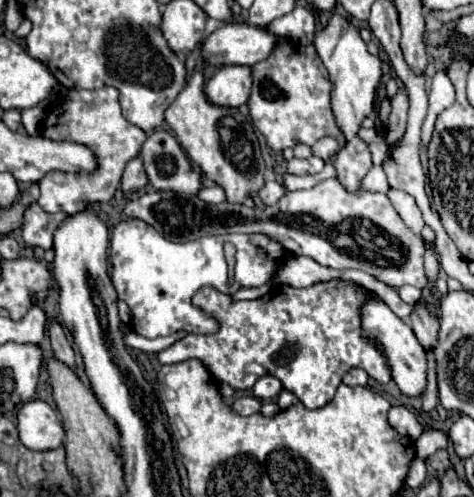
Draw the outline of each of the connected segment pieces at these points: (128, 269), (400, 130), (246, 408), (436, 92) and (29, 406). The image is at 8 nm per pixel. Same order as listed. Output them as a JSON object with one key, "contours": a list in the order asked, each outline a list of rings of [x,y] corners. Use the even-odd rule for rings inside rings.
{"contours":[[[[140,219],[120,221],[110,239],[114,289],[118,299],[126,301],[132,309],[132,331],[148,339],[172,335],[176,331],[216,333],[216,319],[206,317],[206,313],[194,307],[190,303],[192,295],[206,285],[228,295],[234,295],[240,287],[260,287],[286,261],[286,257],[288,251],[266,235],[210,235],[196,241],[172,243]],[[224,243],[232,243],[236,247],[234,267],[228,267],[226,263],[222,253]]],[[[398,91],[398,95],[390,101],[390,115],[388,115],[388,123],[386,123],[386,143],[390,147],[396,147],[396,143],[400,141],[400,135],[404,135],[404,127],[406,127],[406,119],[408,119],[408,97]]],[[[240,397],[240,399],[234,401],[232,407],[234,407],[236,413],[240,413],[240,415],[254,415],[254,413],[260,411],[262,401],[256,399],[256,397]]],[[[438,71],[432,79],[432,89],[430,89],[430,97],[428,97],[428,115],[422,125],[422,143],[424,145],[428,145],[428,141],[430,141],[436,117],[452,103],[454,103],[454,87],[452,87],[448,75],[444,71]]],[[[42,399],[28,401],[18,411],[20,441],[28,449],[48,451],[62,445],[64,429],[56,419],[56,411]]]]}

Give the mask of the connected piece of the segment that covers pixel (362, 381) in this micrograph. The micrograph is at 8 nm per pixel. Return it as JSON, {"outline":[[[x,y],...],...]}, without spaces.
{"outline":[[[350,369],[350,371],[344,375],[342,381],[344,381],[346,385],[350,385],[350,387],[354,387],[354,385],[366,385],[368,375],[366,375],[364,369]]]}

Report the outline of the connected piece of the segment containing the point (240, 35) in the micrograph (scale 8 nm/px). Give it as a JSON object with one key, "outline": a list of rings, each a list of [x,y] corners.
{"outline":[[[232,23],[210,33],[200,47],[200,57],[208,65],[252,67],[266,59],[280,37],[248,23]]]}

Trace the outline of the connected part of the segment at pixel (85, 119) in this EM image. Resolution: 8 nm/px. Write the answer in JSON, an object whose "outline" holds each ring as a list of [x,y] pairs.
{"outline":[[[102,87],[102,89],[96,89],[96,91],[68,91],[68,95],[52,107],[52,111],[48,111],[46,119],[44,119],[44,125],[42,125],[42,135],[48,137],[48,139],[56,139],[56,141],[74,141],[74,143],[84,143],[88,145],[94,155],[96,155],[96,161],[98,161],[98,167],[94,173],[90,175],[76,175],[76,173],[60,173],[60,171],[50,171],[48,175],[44,175],[40,179],[40,199],[38,199],[38,205],[46,211],[46,213],[58,213],[58,211],[64,211],[64,213],[76,213],[76,211],[82,211],[84,207],[88,207],[88,203],[104,203],[104,201],[110,201],[116,187],[120,185],[120,177],[122,177],[122,171],[124,171],[124,165],[134,159],[138,153],[140,153],[140,147],[146,139],[146,133],[128,123],[122,115],[122,109],[120,109],[120,101],[118,101],[120,93],[116,91],[116,87]]]}

